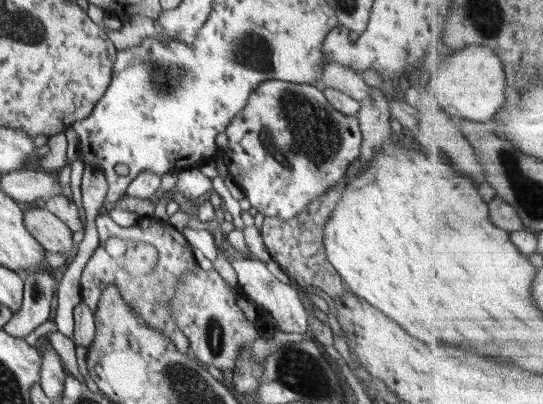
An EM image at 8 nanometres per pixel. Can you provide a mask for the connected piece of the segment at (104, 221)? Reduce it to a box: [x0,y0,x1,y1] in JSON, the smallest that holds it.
[80,215,199,354]

